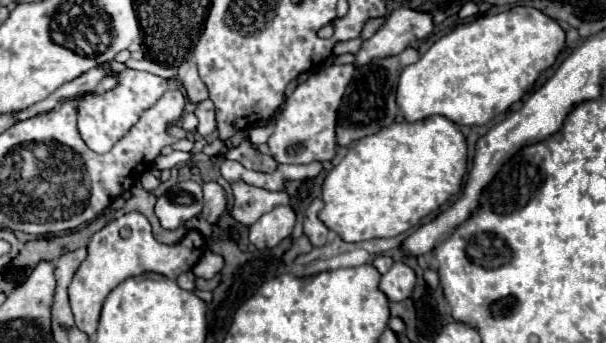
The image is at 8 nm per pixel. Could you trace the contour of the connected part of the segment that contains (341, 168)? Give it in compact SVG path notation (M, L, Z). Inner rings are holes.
M431 116L431 118L425 118L425 120L413 122L413 124L411 122L397 122L397 124L391 124L387 128L381 128L379 132L375 132L371 136L365 136L365 138L357 140L347 150L345 158L327 174L327 178L323 182L323 202L325 202L325 208L321 210L319 218L323 220L323 224L327 228L335 230L345 242L363 242L363 240L373 240L373 238L393 238L393 236L399 236L399 234L407 232L413 226L419 226L423 218L427 218L429 214L437 212L441 208L441 204L445 204L453 194L459 194L465 172L467 172L467 144L465 144L465 136L461 134L461 130L457 128L455 122L447 120L445 116Z

